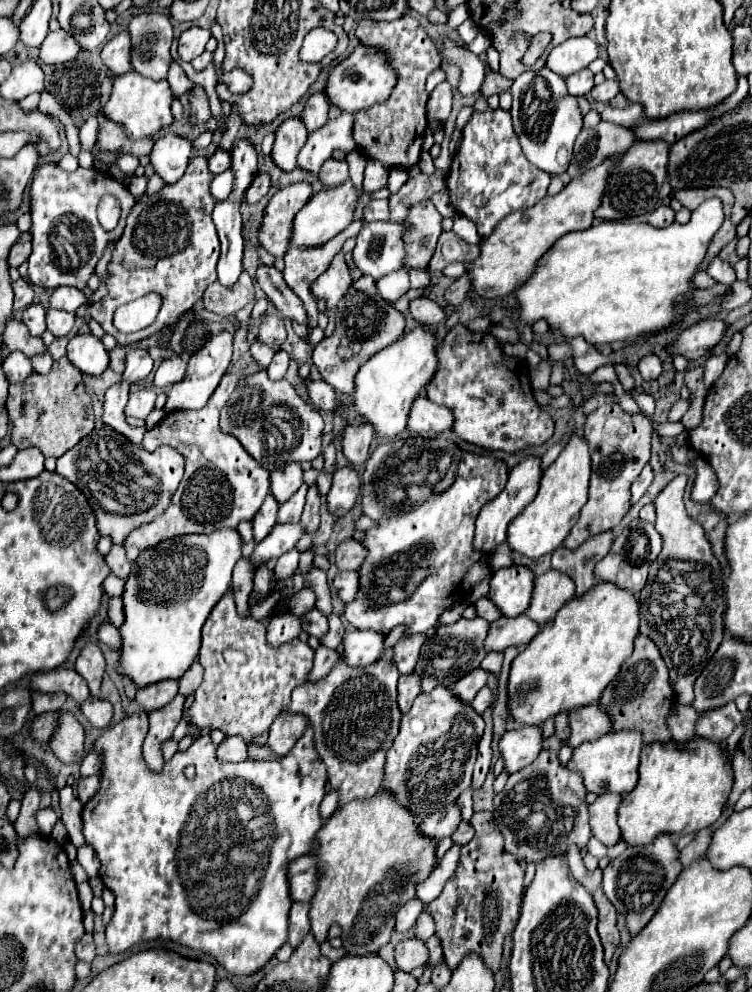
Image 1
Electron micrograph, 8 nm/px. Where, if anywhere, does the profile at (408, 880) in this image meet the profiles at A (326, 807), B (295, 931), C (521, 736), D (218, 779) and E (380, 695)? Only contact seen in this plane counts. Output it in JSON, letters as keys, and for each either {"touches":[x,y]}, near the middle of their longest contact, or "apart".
{"A":{"touches":[330,816]},"B":{"touches":[309,918]},"C":"apart","D":{"touches":[315,840]},"E":{"touches":[359,800]}}

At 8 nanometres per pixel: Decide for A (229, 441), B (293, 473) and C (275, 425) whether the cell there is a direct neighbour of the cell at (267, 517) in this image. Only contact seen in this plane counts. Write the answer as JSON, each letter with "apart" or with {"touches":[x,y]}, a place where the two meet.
{"A":{"touches":[259,507]},"B":{"touches":[274,499]},"C":"apart"}

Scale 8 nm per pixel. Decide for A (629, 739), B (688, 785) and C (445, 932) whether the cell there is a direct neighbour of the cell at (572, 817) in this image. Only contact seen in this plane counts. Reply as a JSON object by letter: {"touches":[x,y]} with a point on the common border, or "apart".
{"A":{"touches":[578,776]},"B":"apart","C":{"touches":[502,838]}}

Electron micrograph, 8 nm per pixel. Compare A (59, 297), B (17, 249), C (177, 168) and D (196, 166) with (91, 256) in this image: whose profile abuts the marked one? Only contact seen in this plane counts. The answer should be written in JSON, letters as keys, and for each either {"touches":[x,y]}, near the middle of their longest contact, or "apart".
{"A":{"touches":[66,285]},"B":{"touches":[30,247]},"C":"apart","D":{"touches":[126,219]}}

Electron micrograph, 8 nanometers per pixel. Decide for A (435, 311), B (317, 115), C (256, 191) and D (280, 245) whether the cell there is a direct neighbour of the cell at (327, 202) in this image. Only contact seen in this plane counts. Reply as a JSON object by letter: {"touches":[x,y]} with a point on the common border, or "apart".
{"A":"apart","B":"apart","C":"apart","D":{"touches":[293,220]}}

